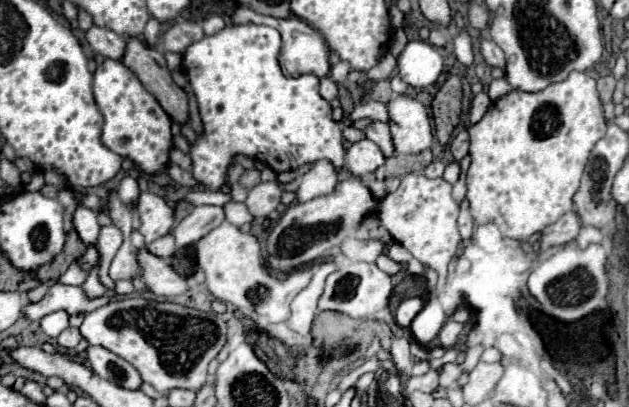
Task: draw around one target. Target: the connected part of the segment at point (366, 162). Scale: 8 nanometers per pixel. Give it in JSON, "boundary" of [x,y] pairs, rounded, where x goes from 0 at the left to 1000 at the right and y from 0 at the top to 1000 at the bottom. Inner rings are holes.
{"boundary":[[[585,339],[563,349],[550,373],[550,408],[563,432],[585,437],[601,408],[610,403],[607,369]]]}

